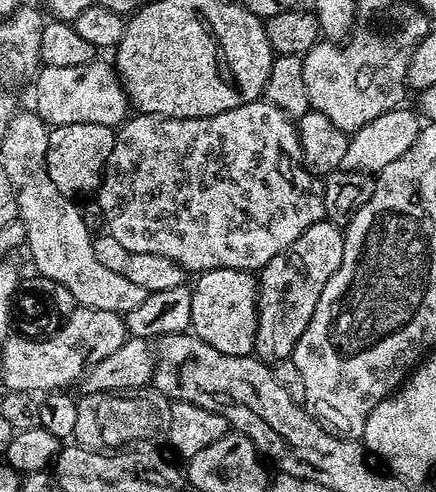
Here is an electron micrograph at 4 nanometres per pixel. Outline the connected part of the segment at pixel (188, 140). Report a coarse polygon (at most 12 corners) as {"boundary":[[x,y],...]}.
{"boundary":[[259,100],[130,116],[96,201],[131,254],[261,271],[326,216]]}

